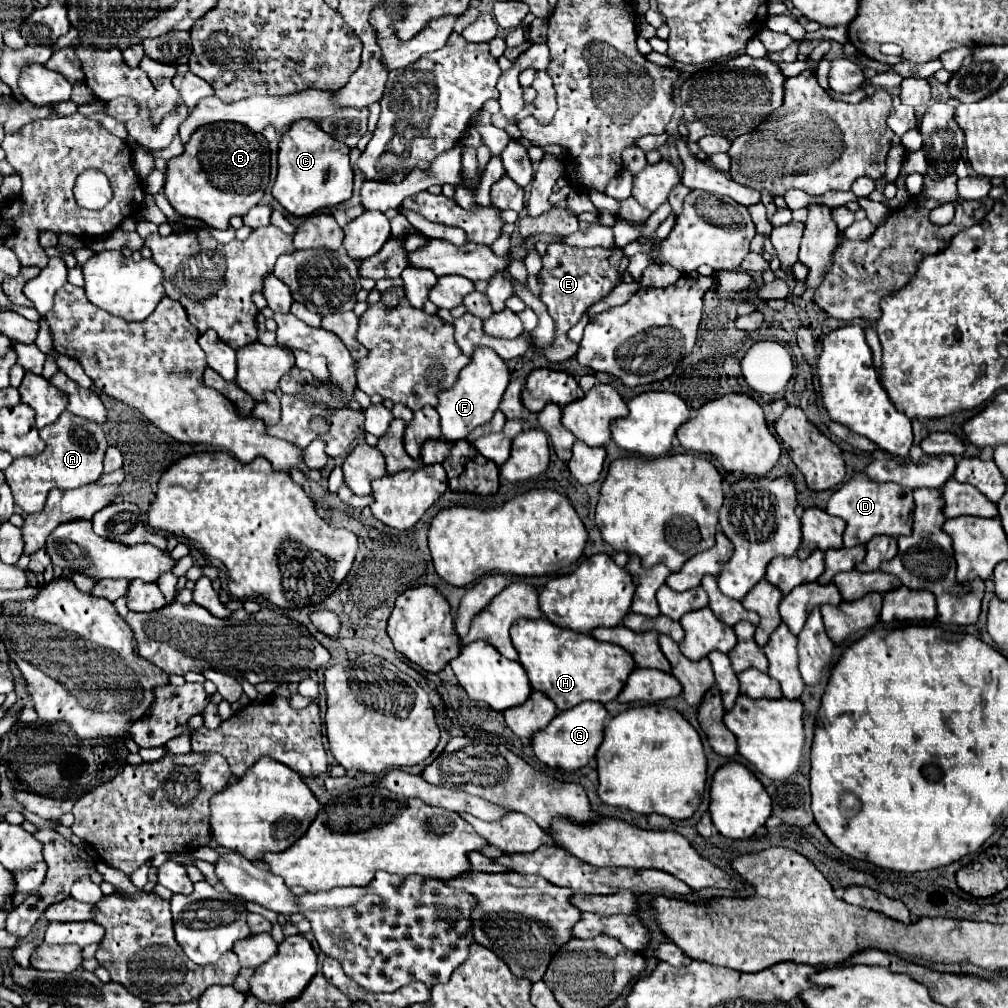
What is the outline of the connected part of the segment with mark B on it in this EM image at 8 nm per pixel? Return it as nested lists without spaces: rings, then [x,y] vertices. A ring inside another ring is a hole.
[[[218,122],[196,130],[184,154],[168,160],[164,192],[172,208],[186,218],[196,218],[212,228],[226,230],[232,216],[244,216],[256,206],[270,180],[270,148],[262,134],[252,134],[246,126]]]

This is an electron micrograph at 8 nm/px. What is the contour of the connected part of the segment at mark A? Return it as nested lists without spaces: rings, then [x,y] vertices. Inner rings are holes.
[[[68,410],[62,412],[56,422],[44,426],[40,432],[42,432],[42,440],[46,442],[44,452],[36,456],[16,458],[4,470],[14,500],[26,514],[42,512],[46,496],[52,488],[66,490],[66,488],[78,488],[96,482],[102,474],[102,458],[108,448],[104,430],[98,422],[80,418],[76,414],[70,414]]]

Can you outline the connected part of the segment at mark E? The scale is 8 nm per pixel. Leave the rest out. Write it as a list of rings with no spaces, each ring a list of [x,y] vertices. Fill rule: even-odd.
[[[564,242],[548,244],[546,254],[542,256],[542,276],[544,288],[540,300],[546,304],[550,316],[556,322],[556,340],[548,348],[540,349],[550,362],[562,362],[574,356],[579,344],[568,340],[566,332],[582,318],[582,314],[596,302],[604,300],[618,284],[618,268],[624,252],[618,246],[612,248],[574,248]]]

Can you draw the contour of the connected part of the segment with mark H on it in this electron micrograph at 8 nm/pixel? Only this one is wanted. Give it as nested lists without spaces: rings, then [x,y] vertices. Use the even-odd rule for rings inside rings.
[[[522,618],[510,628],[510,636],[532,688],[544,692],[558,706],[558,710],[574,708],[586,700],[596,700],[600,704],[614,700],[624,688],[628,674],[634,670],[632,656],[622,646],[598,642],[590,634],[562,630],[546,618]]]

